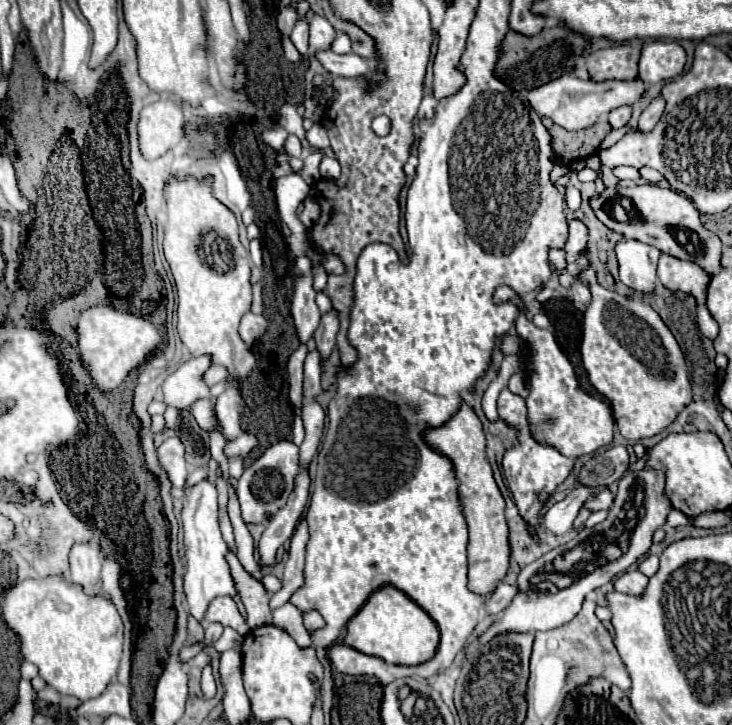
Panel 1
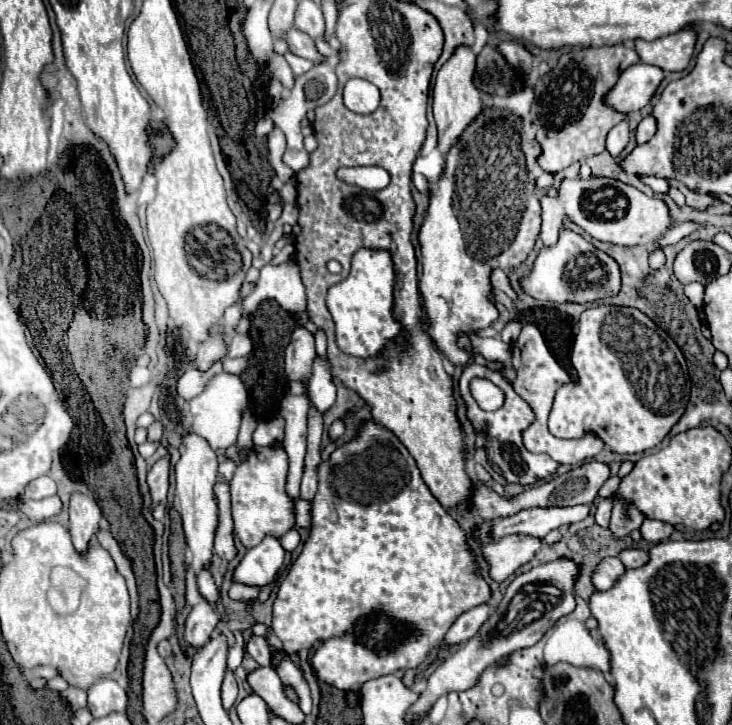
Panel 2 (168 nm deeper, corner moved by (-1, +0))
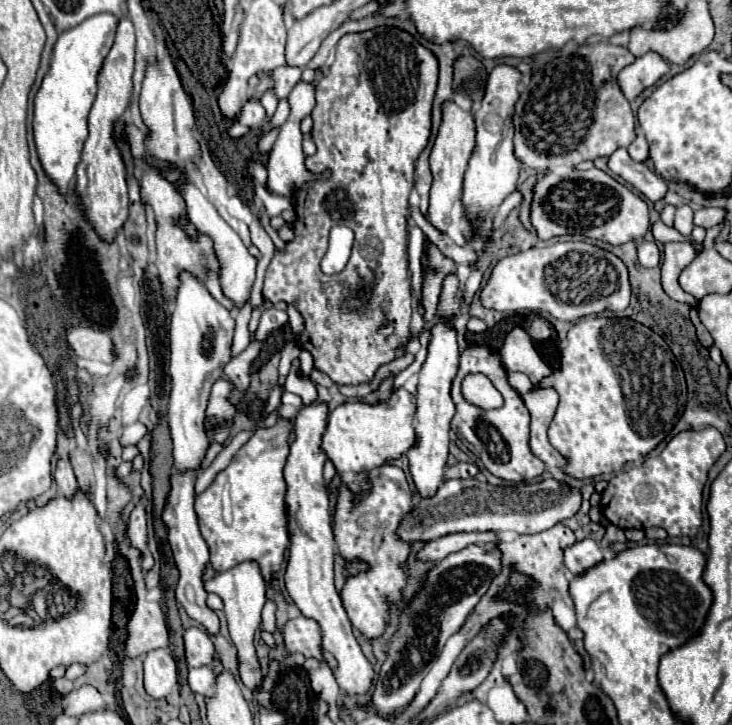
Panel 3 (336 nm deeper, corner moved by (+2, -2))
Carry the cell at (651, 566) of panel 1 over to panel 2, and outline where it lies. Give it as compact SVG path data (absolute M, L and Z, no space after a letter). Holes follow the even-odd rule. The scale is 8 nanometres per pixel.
M625 550L625 552L621 552L619 560L623 562L623 566L627 570L633 570L633 568L641 568L643 564L647 564L649 558L651 556L649 556L647 550Z

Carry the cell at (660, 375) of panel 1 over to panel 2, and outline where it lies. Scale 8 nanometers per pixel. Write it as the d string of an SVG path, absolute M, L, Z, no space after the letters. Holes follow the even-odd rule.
M597 304L587 308L577 322L571 364L579 374L579 382L565 384L557 390L549 416L549 430L557 438L581 438L585 432L593 432L607 444L607 448L619 454L645 452L661 444L673 424L683 416L689 402L691 380L679 346L637 308L615 304Z

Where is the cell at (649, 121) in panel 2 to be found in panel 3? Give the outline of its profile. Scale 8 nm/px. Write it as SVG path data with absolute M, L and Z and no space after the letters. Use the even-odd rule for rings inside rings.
M638 134L636 140L628 146L628 154L634 162L646 162L648 160L648 142L642 134Z

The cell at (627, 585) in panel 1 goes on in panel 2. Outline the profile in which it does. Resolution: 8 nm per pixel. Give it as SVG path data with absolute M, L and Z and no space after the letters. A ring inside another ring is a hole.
M607 558L597 566L597 572L593 576L593 584L597 590L613 588L619 582L619 576L623 576L623 572L625 572L625 568L623 568L621 560Z

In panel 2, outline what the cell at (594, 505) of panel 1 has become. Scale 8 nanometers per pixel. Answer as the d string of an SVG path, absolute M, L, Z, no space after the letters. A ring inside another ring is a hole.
M587 504L577 506L555 506L555 508L527 508L517 512L515 516L507 516L497 520L493 528L495 538L503 538L509 534L529 534L529 536L545 536L561 524L581 522L589 514Z

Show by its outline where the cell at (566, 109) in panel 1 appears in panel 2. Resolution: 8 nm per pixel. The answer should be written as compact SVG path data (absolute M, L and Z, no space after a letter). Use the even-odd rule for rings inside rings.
M635 64L621 72L617 84L607 92L605 104L617 112L631 114L647 106L663 80L663 70L649 64Z

